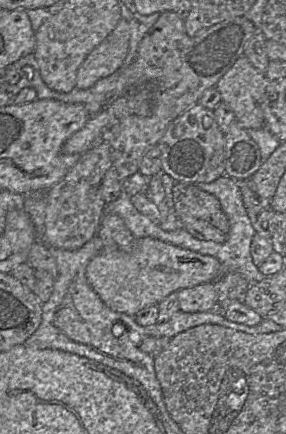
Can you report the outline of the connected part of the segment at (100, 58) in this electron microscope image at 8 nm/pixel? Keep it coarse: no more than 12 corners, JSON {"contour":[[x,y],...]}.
{"contour":[[122,17],[85,58],[76,87],[87,89],[123,64],[130,25]]}

